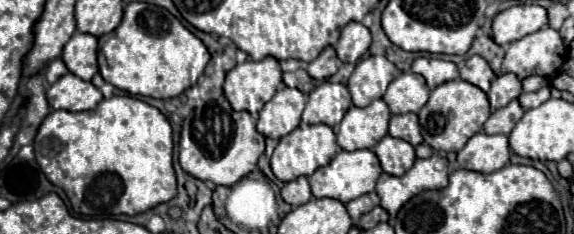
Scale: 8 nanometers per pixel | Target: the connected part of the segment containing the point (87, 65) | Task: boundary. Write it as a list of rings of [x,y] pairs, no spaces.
[[[76,31],[64,45],[62,61],[66,63],[70,73],[74,73],[84,81],[90,81],[98,73],[96,51],[98,51],[98,39],[90,33]]]

